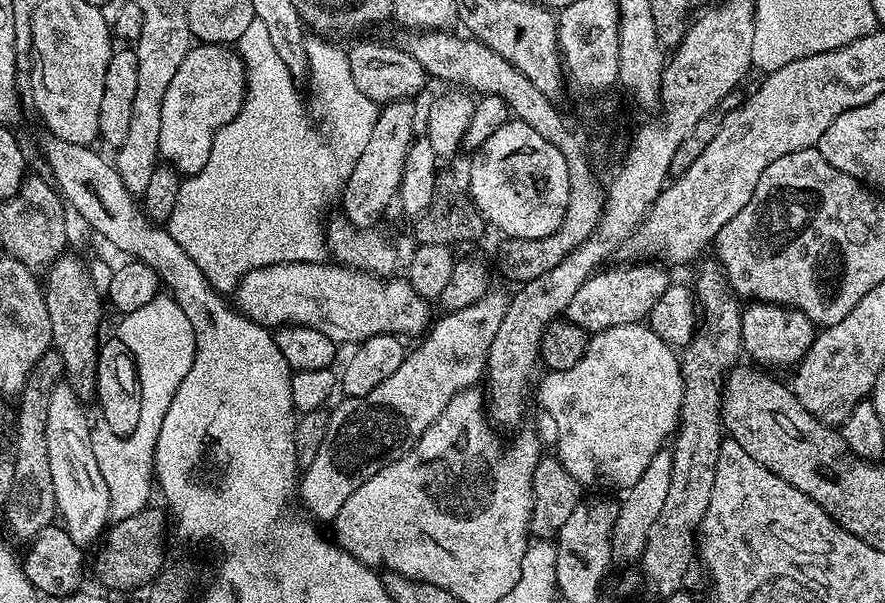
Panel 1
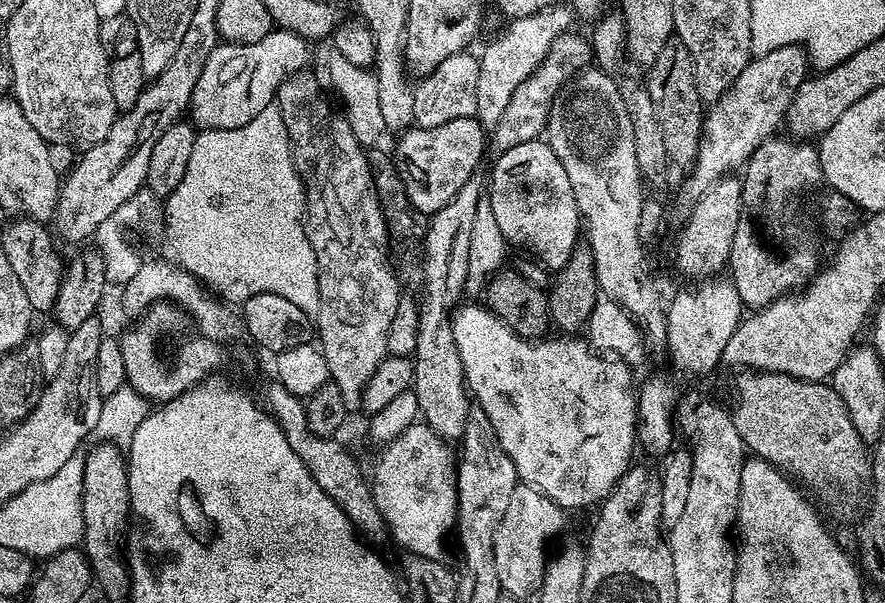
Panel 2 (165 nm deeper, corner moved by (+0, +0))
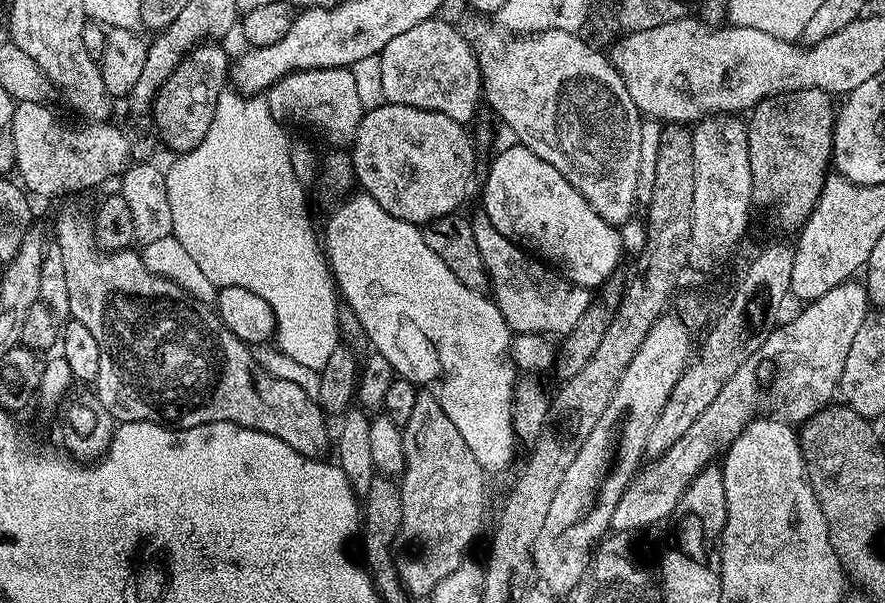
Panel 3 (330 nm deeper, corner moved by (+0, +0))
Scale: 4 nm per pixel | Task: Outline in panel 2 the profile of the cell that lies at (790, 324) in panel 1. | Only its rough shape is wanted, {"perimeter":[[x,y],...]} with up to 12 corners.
{"perimeter":[[807,139],[763,140],[742,168],[727,271],[762,310],[803,289],[819,238],[795,212],[821,179]]}

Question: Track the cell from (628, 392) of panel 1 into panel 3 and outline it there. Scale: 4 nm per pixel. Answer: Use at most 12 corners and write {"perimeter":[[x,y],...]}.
{"perimeter":[[367,194],[322,248],[361,333],[506,471],[514,335]]}

